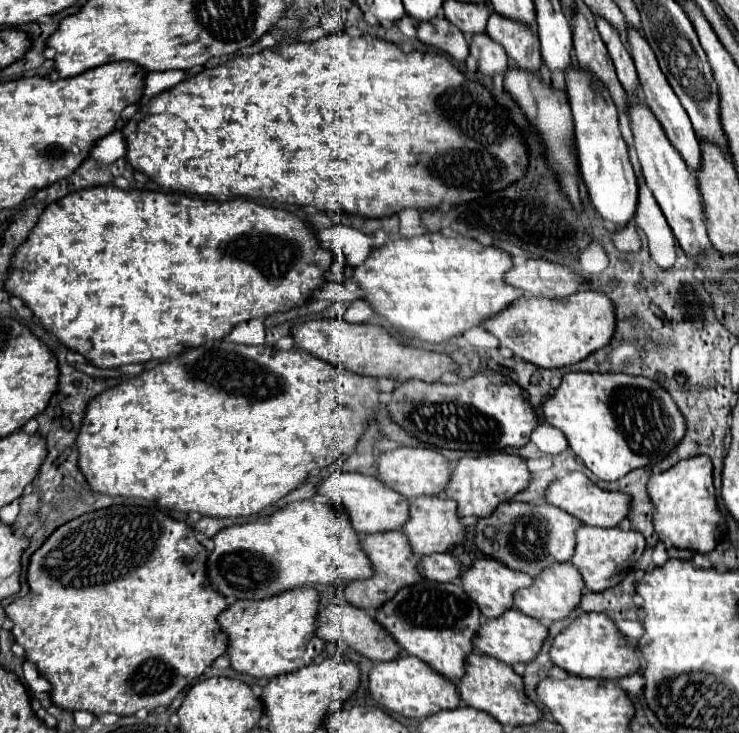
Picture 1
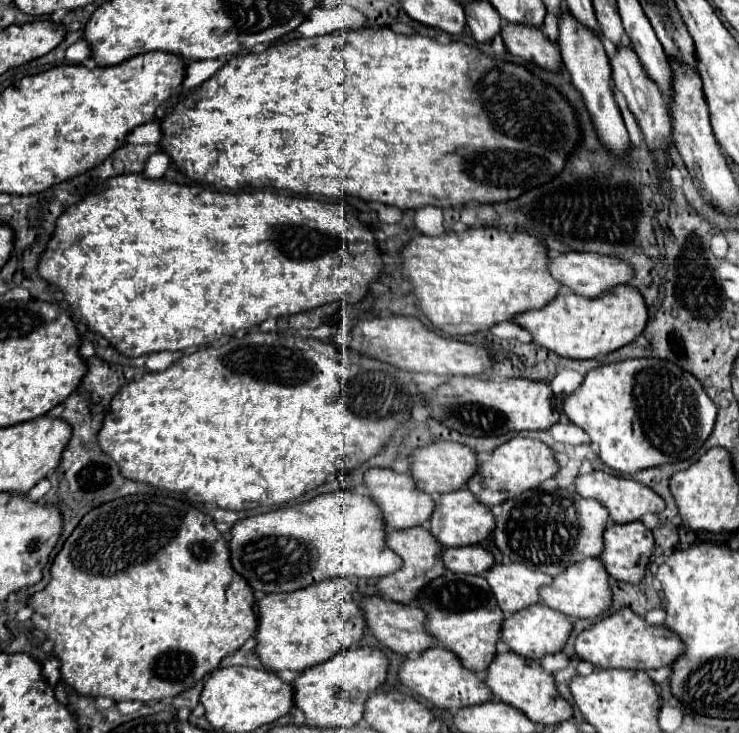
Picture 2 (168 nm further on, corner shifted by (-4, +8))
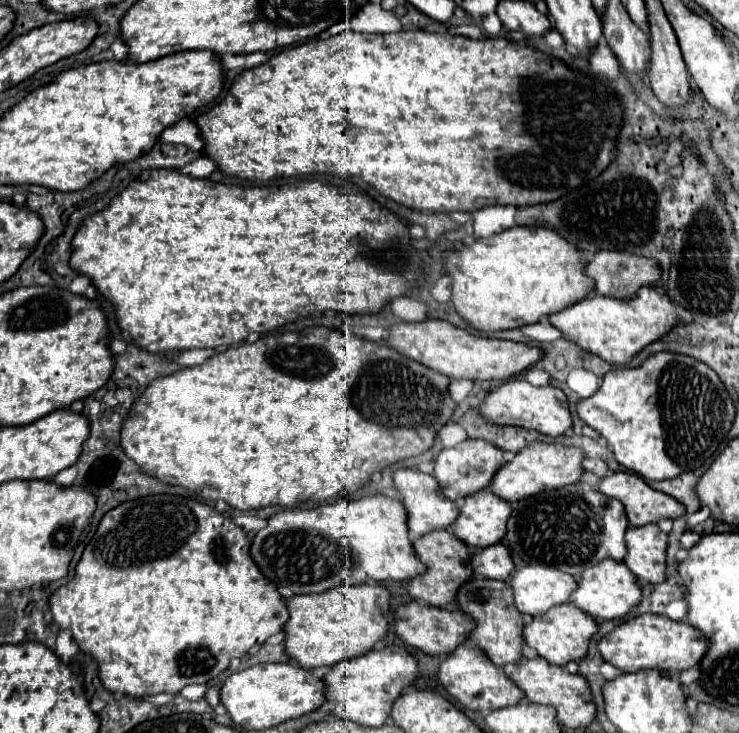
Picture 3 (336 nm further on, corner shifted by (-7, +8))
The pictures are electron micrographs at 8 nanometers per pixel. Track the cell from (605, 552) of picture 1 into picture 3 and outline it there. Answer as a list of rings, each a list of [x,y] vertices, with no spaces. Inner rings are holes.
[[[646,524],[646,526],[630,526],[626,530],[626,544],[628,544],[628,554],[624,562],[628,568],[642,580],[650,584],[658,584],[666,580],[666,548],[668,548],[668,534],[664,534],[656,524]]]

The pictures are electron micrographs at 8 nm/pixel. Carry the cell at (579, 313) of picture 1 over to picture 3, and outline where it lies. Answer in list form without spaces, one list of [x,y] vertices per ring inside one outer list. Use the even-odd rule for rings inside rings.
[[[644,286],[630,300],[616,300],[602,294],[590,294],[582,302],[550,316],[550,322],[572,342],[584,350],[604,358],[610,364],[628,364],[648,344],[662,340],[672,326],[692,322],[692,314],[678,302],[660,294],[656,288]]]

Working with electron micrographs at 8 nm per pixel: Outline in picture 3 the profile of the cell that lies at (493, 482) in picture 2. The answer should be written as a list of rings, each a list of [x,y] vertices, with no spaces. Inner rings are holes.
[[[534,442],[532,446],[518,452],[514,456],[514,460],[506,462],[496,472],[496,476],[490,484],[490,490],[506,502],[518,502],[520,498],[530,498],[532,494],[538,494],[542,490],[564,488],[568,484],[576,484],[580,480],[580,476],[584,474],[582,460],[584,460],[584,450],[582,448]]]

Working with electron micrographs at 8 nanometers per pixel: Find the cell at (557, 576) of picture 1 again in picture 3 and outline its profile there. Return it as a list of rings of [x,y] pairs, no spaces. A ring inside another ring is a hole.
[[[602,560],[594,568],[584,570],[576,594],[570,596],[572,604],[576,604],[580,610],[588,612],[596,620],[622,618],[632,608],[636,608],[640,600],[642,600],[642,588],[638,584],[638,578],[628,570],[628,566],[624,566],[624,562],[616,562],[616,560]]]

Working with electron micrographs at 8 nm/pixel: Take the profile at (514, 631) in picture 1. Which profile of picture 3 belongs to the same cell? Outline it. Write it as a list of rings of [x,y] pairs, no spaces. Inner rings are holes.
[[[560,604],[550,608],[542,616],[534,616],[532,622],[528,622],[524,628],[524,640],[528,646],[536,648],[538,654],[546,658],[550,664],[566,666],[568,662],[578,662],[586,658],[588,644],[596,632],[598,632],[598,622],[592,616],[588,616],[584,610],[580,610],[574,604]]]

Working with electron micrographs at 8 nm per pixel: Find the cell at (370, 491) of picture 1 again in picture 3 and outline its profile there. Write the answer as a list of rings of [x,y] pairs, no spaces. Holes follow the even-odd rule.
[[[402,468],[402,470],[394,472],[394,484],[396,484],[396,490],[400,492],[402,502],[408,510],[408,528],[410,528],[410,534],[414,538],[424,536],[424,534],[434,532],[434,530],[446,530],[448,526],[452,526],[456,514],[460,514],[458,504],[444,498],[444,494],[440,494],[440,484],[430,474]]]

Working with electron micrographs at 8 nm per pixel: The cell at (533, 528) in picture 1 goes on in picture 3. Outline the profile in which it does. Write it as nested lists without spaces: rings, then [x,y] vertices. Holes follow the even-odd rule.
[[[566,486],[558,490],[540,492],[526,500],[512,504],[512,516],[508,520],[508,542],[512,552],[518,552],[528,564],[554,566],[572,576],[580,576],[588,566],[596,566],[604,558],[622,560],[626,554],[624,534],[628,518],[624,504],[600,494],[598,490],[578,490],[578,486]]]

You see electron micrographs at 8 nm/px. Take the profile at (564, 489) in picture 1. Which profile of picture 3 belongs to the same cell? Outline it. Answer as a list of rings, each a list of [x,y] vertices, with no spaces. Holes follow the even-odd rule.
[[[616,472],[602,478],[598,490],[610,498],[620,500],[626,506],[628,520],[632,526],[656,524],[662,518],[680,518],[686,514],[684,504],[672,496],[652,490],[638,474]]]

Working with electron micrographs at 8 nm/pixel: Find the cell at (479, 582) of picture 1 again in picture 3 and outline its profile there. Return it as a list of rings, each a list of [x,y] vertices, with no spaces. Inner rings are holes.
[[[526,566],[514,572],[512,588],[516,608],[528,616],[540,616],[558,604],[566,604],[576,580],[556,568]]]

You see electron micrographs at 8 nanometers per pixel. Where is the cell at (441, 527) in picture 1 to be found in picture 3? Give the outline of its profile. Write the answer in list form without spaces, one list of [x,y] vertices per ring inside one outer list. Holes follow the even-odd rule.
[[[484,488],[474,496],[464,498],[460,516],[450,526],[450,532],[470,548],[492,546],[504,538],[510,512],[512,508],[508,502],[498,498],[490,488]]]

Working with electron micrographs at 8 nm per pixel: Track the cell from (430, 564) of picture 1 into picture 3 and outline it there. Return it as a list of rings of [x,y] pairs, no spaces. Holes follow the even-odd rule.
[[[494,544],[488,548],[474,550],[472,570],[474,570],[474,578],[494,578],[506,582],[508,578],[512,578],[512,570],[516,570],[516,566],[506,546]]]

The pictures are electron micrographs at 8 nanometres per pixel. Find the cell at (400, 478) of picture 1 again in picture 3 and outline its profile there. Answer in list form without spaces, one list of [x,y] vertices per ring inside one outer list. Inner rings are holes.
[[[464,440],[452,448],[444,448],[434,462],[434,476],[440,482],[440,488],[446,498],[462,500],[468,494],[476,494],[476,490],[486,488],[500,466],[504,466],[504,452],[486,440]]]

